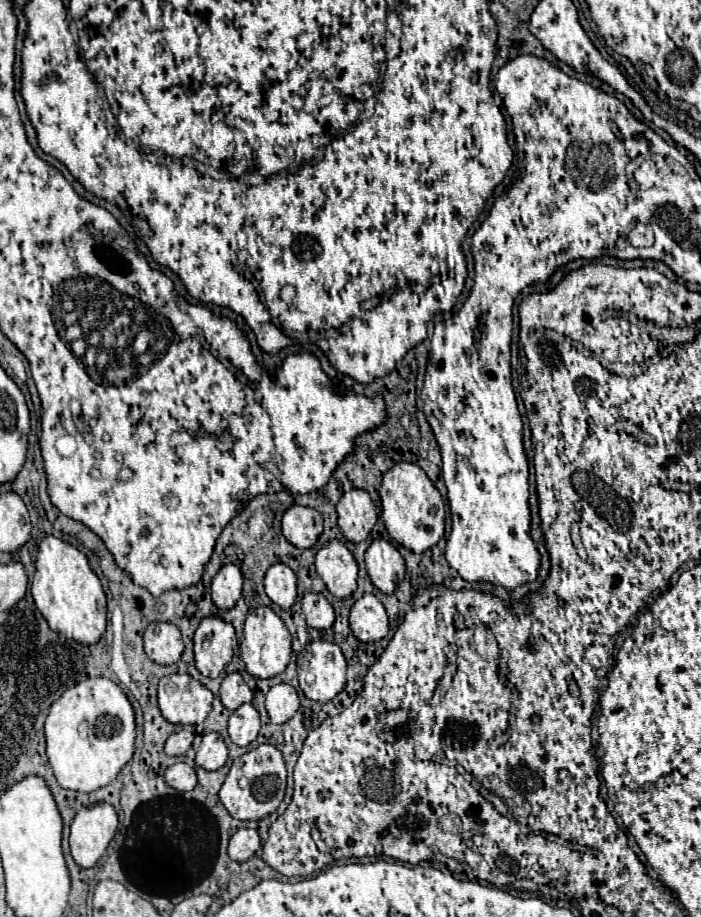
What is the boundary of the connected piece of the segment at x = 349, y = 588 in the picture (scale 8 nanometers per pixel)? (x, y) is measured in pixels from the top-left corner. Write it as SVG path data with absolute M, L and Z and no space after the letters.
M331 539L317 551L315 565L319 577L337 599L345 599L357 589L357 561L339 539Z

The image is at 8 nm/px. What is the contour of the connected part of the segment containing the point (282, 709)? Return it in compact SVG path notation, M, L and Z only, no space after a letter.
M287 683L273 685L267 693L265 707L267 707L271 723L281 725L287 719L291 719L295 715L295 711L299 709L299 695L293 685L287 685Z

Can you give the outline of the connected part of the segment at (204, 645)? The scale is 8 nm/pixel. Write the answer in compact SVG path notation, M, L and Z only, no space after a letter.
M211 615L195 631L195 663L203 675L219 677L237 649L237 635L231 623Z

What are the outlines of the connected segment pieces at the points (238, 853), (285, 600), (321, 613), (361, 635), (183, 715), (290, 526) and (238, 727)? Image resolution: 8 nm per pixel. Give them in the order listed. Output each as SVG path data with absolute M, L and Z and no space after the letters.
M239 829L229 839L229 857L235 861L247 861L261 847L261 837L257 829Z
M285 563L271 565L265 573L265 593L281 609L289 609L297 599L297 577Z
M305 593L301 601L301 613L307 619L309 627L315 627L319 631L329 629L335 621L335 613L331 603L325 599L323 593Z
M365 593L351 607L349 625L351 625L353 635L359 641L363 641L363 643L377 641L377 639L385 637L389 631L387 611L385 611L383 603L373 593Z
M171 673L159 681L159 709L173 725L199 725L211 713L213 693L189 673Z
M291 505L281 519L281 529L287 541L299 549L315 545L323 531L323 517L319 511L303 505Z
M243 703L229 717L229 737L235 745L247 747L251 741L257 739L259 727L261 727L259 713L251 703Z

